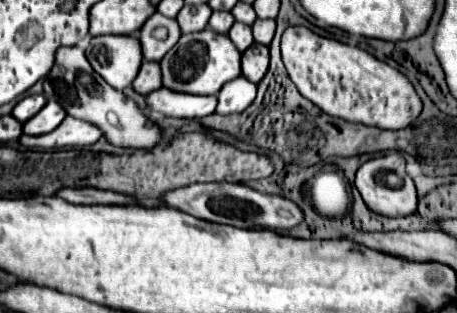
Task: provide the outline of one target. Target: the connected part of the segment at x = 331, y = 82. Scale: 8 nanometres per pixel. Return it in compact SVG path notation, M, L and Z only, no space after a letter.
M297 25L285 29L281 37L281 55L299 93L331 117L397 131L409 127L423 109L417 91L401 71L359 47L321 37L307 27Z

